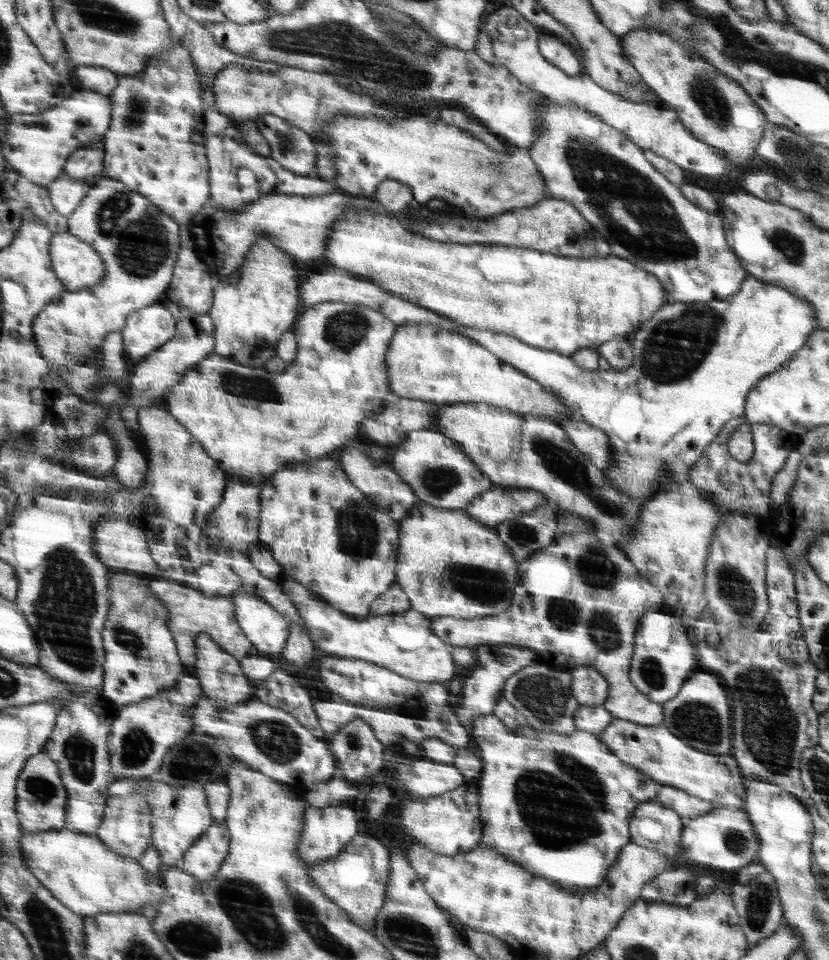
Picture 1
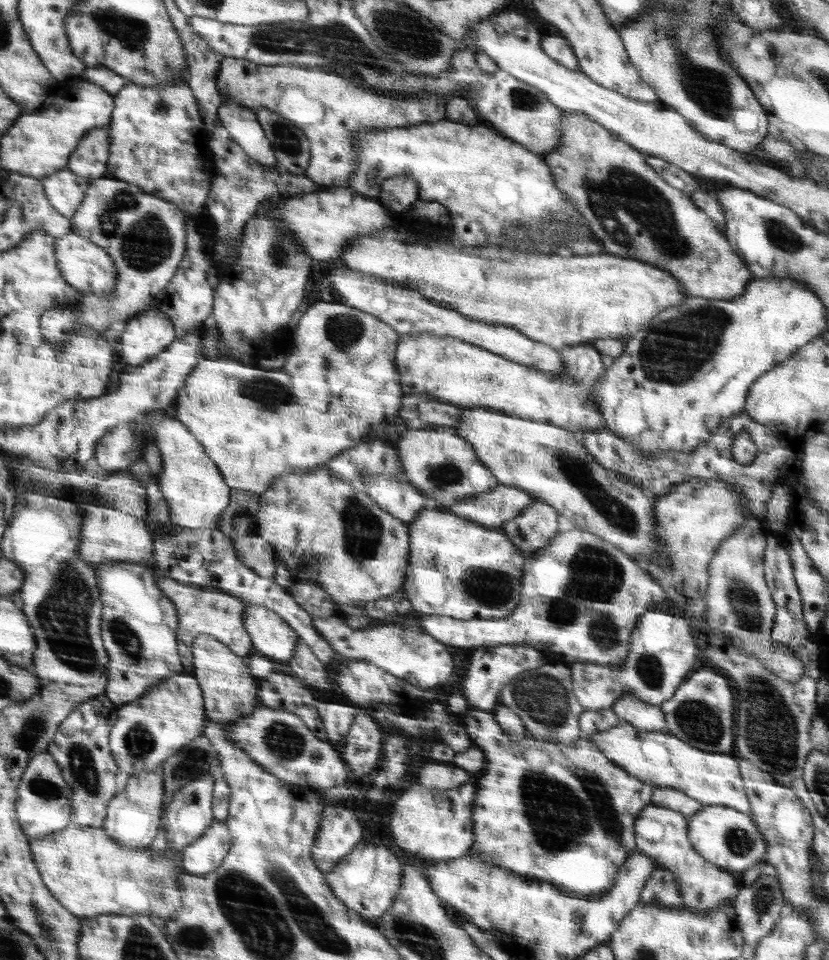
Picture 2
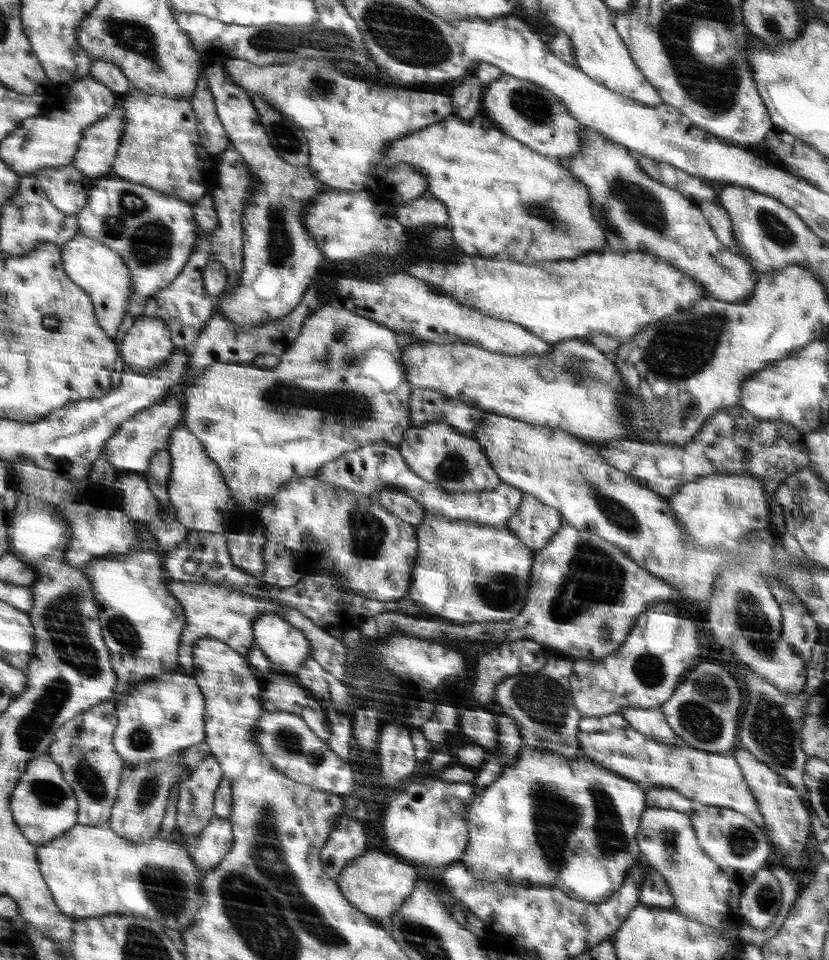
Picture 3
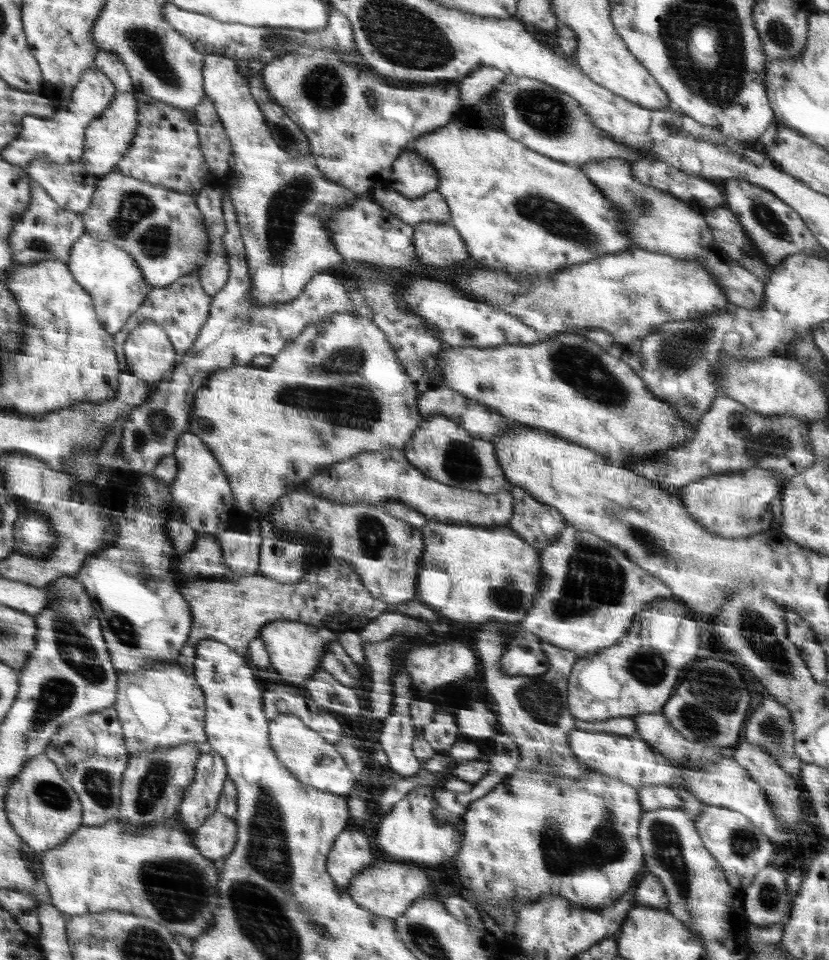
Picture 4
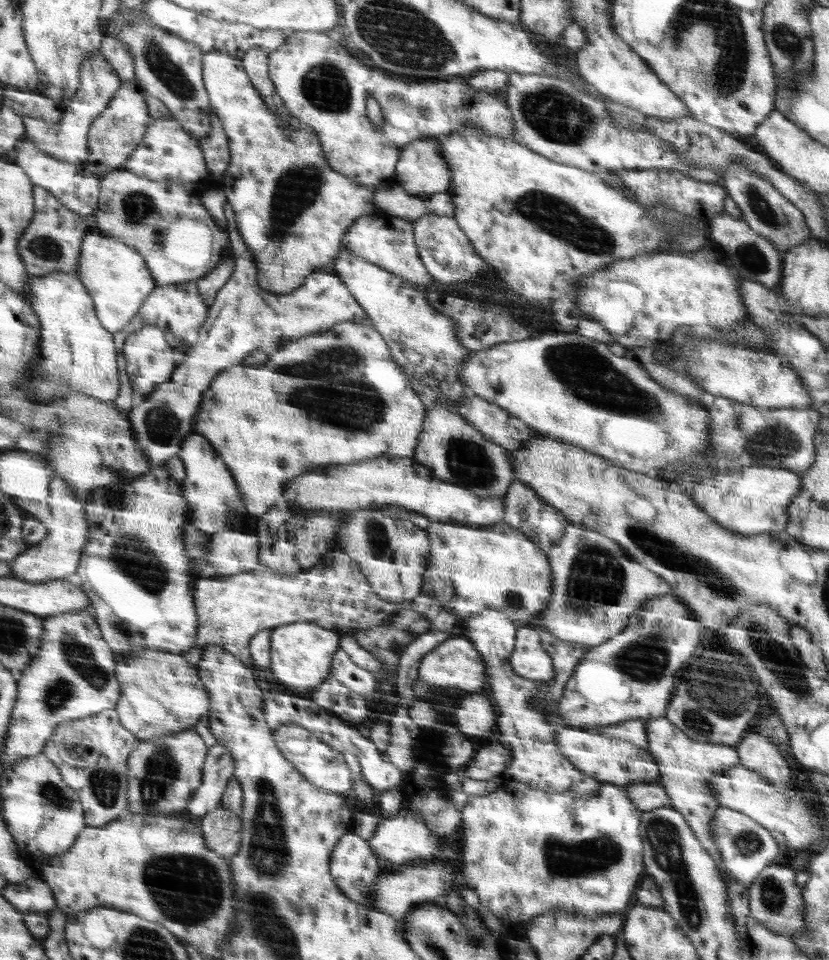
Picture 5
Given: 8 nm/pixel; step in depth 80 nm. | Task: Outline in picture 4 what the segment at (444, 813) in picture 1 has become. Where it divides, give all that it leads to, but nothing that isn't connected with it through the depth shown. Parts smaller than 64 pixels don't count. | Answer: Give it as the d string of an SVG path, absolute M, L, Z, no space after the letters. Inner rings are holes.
M450 776L450 780L445 781L443 787L439 784L435 787L416 787L383 815L377 830L376 843L388 854L390 861L412 865L440 864L451 860L460 852L461 845L464 843L463 828L458 827L457 824L439 823L433 816L433 810L437 804L437 791L442 789L468 793L473 789L473 783Z

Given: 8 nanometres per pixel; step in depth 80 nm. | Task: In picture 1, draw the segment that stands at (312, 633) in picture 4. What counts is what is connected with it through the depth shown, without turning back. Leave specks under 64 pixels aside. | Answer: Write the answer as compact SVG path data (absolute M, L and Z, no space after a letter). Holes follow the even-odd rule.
M237 590L230 596L236 604L237 622L246 639L259 654L284 654L290 636L288 618L250 591Z

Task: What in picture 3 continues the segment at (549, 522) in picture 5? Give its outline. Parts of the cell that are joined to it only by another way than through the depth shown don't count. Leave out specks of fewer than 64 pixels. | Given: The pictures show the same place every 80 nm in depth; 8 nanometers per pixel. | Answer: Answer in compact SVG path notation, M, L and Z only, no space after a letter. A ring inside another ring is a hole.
M522 494L522 504L517 515L507 523L507 528L534 552L545 548L562 527L558 510L530 494Z

